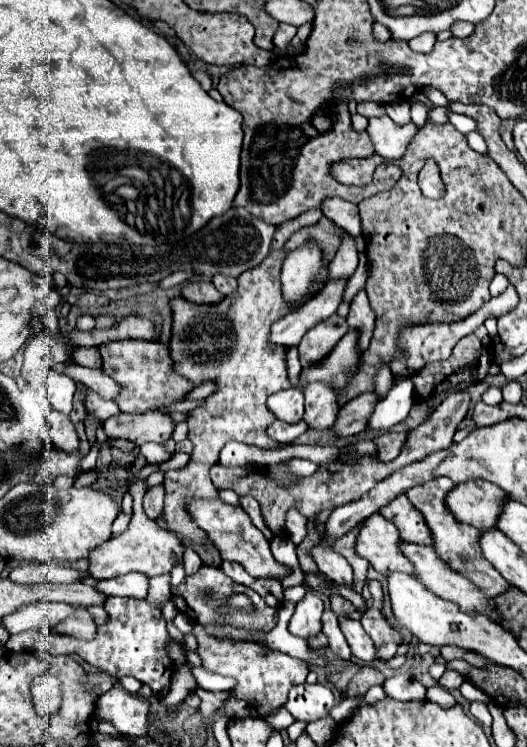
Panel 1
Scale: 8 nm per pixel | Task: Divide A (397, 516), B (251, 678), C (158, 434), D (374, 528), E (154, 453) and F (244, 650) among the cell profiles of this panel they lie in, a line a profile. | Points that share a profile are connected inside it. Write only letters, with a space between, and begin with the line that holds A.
A
B F
C
D
E

